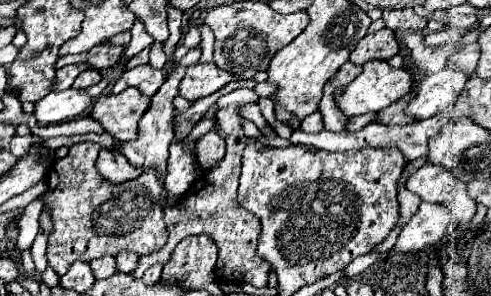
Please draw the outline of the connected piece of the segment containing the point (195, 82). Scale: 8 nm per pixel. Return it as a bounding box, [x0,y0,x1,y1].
[179,62,233,102]

